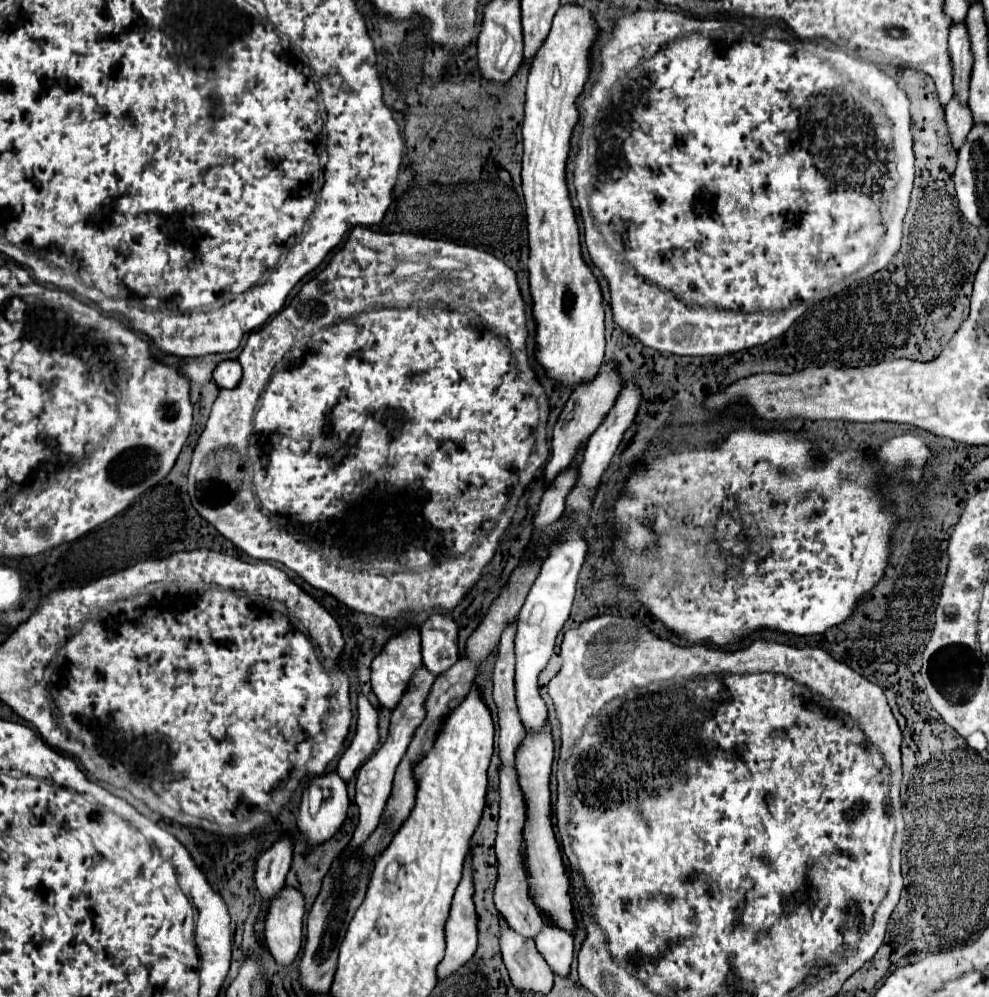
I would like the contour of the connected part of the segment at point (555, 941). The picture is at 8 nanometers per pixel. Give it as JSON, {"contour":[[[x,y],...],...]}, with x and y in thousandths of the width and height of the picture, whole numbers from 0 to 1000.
{"contour":[[[549,929],[545,941],[541,941],[541,947],[561,979],[575,979],[579,965],[579,941],[571,933],[561,933],[561,929]]]}

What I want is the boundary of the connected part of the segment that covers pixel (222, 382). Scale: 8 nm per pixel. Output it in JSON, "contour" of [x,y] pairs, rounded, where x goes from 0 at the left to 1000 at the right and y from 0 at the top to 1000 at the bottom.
{"contour":[[[228,361],[217,369],[217,383],[221,389],[238,389],[244,381],[244,365],[240,361]]]}

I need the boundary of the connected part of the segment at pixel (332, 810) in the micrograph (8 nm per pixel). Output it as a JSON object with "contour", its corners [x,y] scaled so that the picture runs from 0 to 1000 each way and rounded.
{"contour":[[[341,774],[321,778],[319,782],[327,790],[325,810],[319,818],[314,818],[310,798],[306,796],[306,804],[302,808],[302,822],[300,822],[302,835],[308,839],[312,849],[321,849],[333,843],[345,830],[353,808],[351,784]]]}

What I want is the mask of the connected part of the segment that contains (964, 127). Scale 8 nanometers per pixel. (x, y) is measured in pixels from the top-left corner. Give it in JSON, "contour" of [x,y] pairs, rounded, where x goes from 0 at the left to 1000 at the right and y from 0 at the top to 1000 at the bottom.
{"contour":[[[962,98],[960,106],[956,108],[956,124],[960,130],[962,146],[968,152],[978,140],[978,132],[982,130],[982,114],[978,114],[978,106],[970,106],[966,98]]]}

